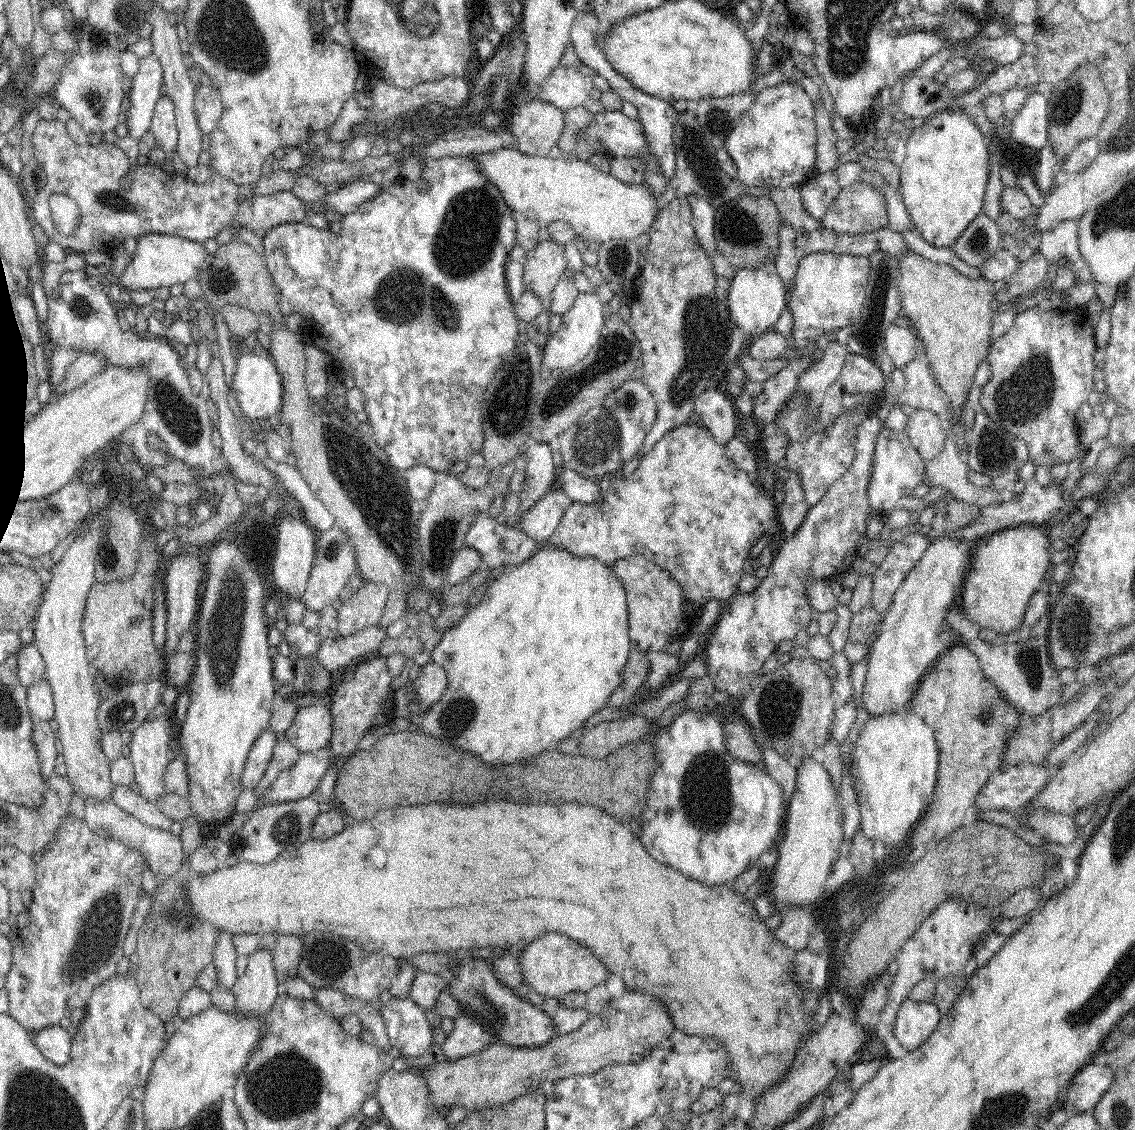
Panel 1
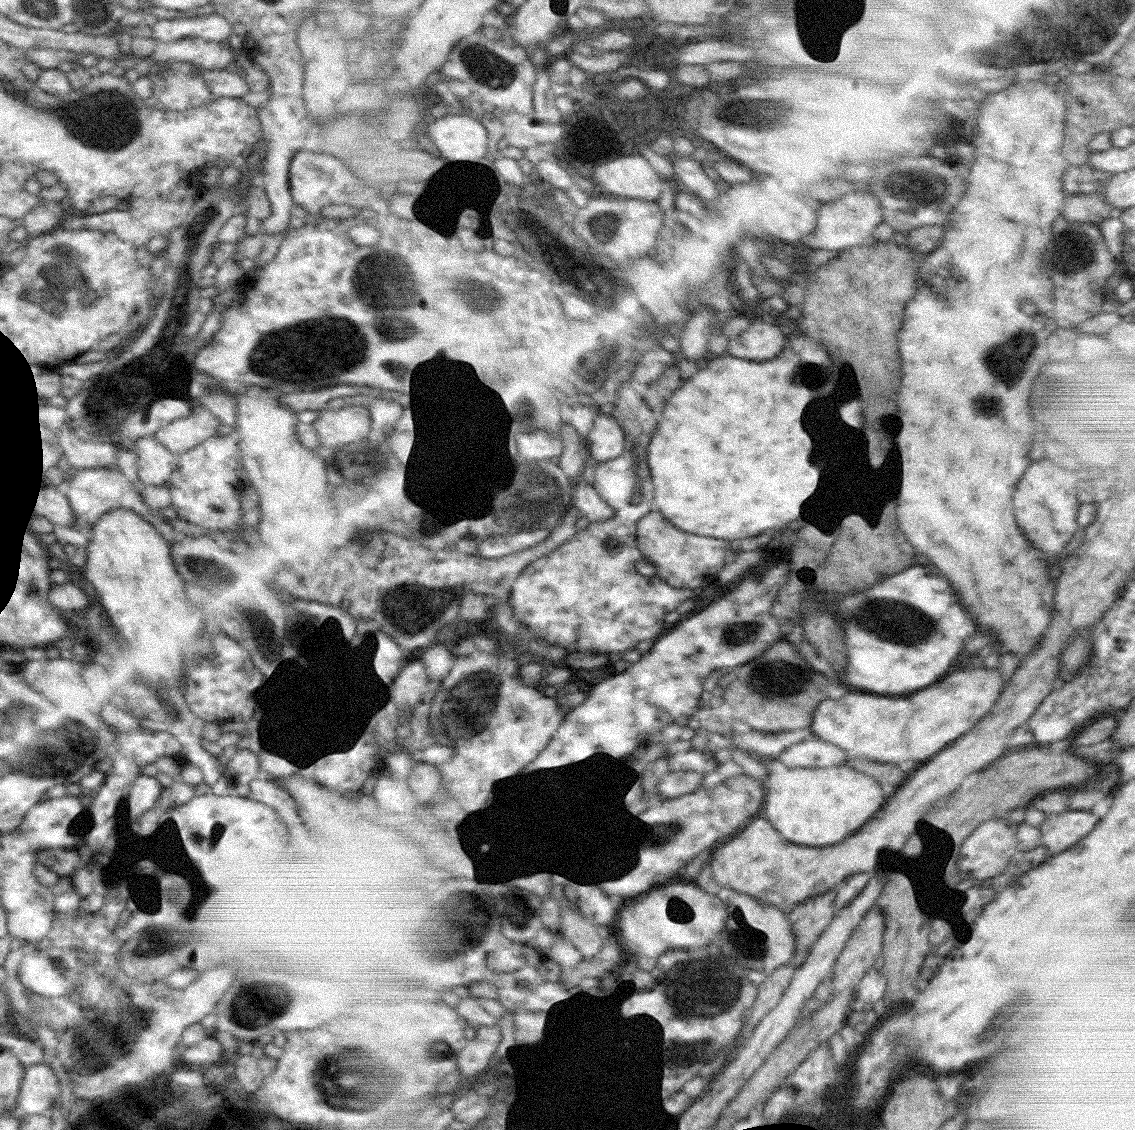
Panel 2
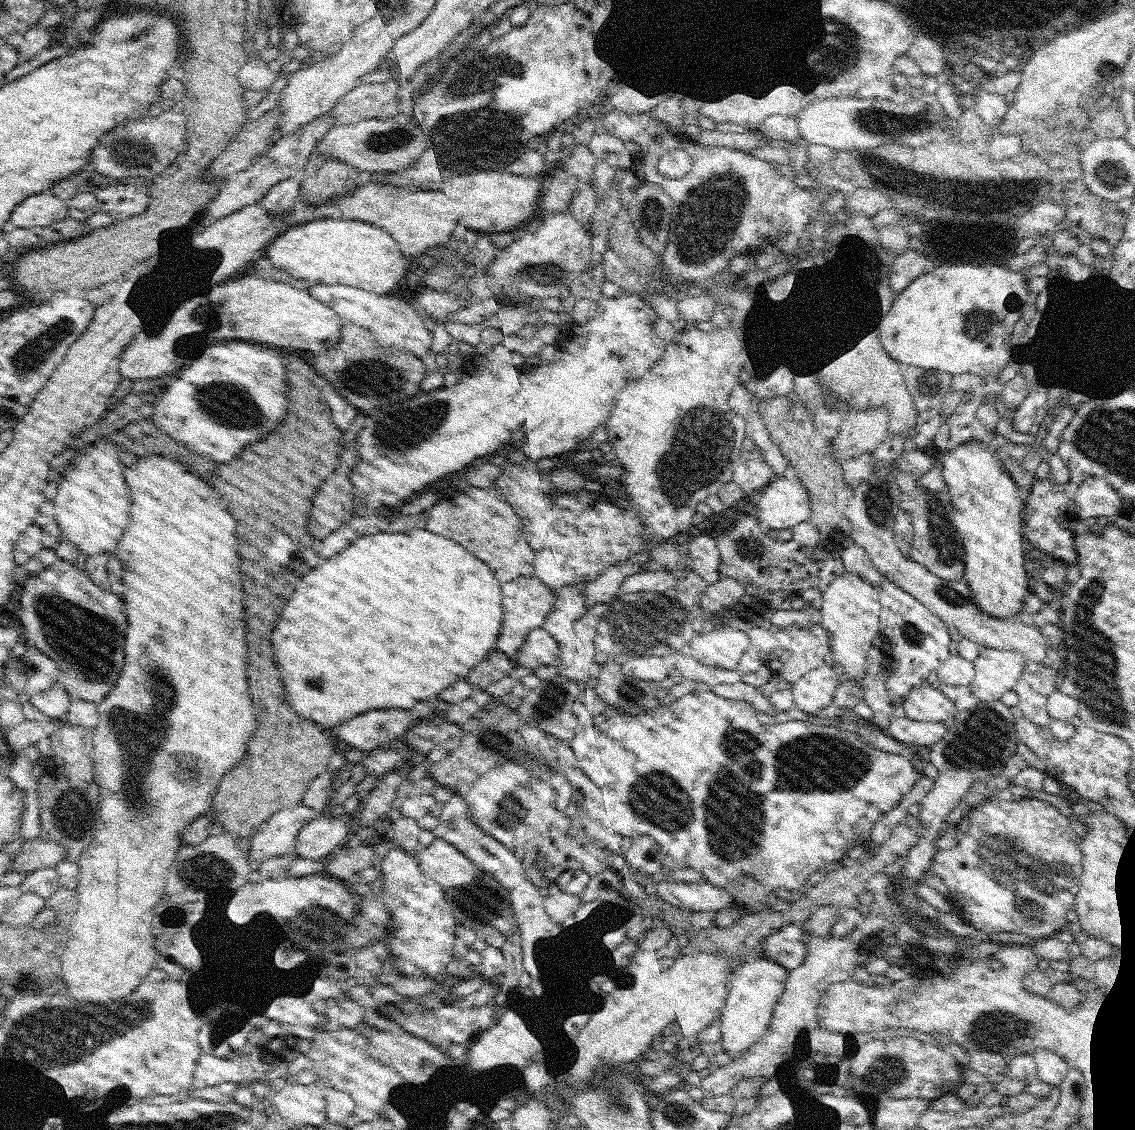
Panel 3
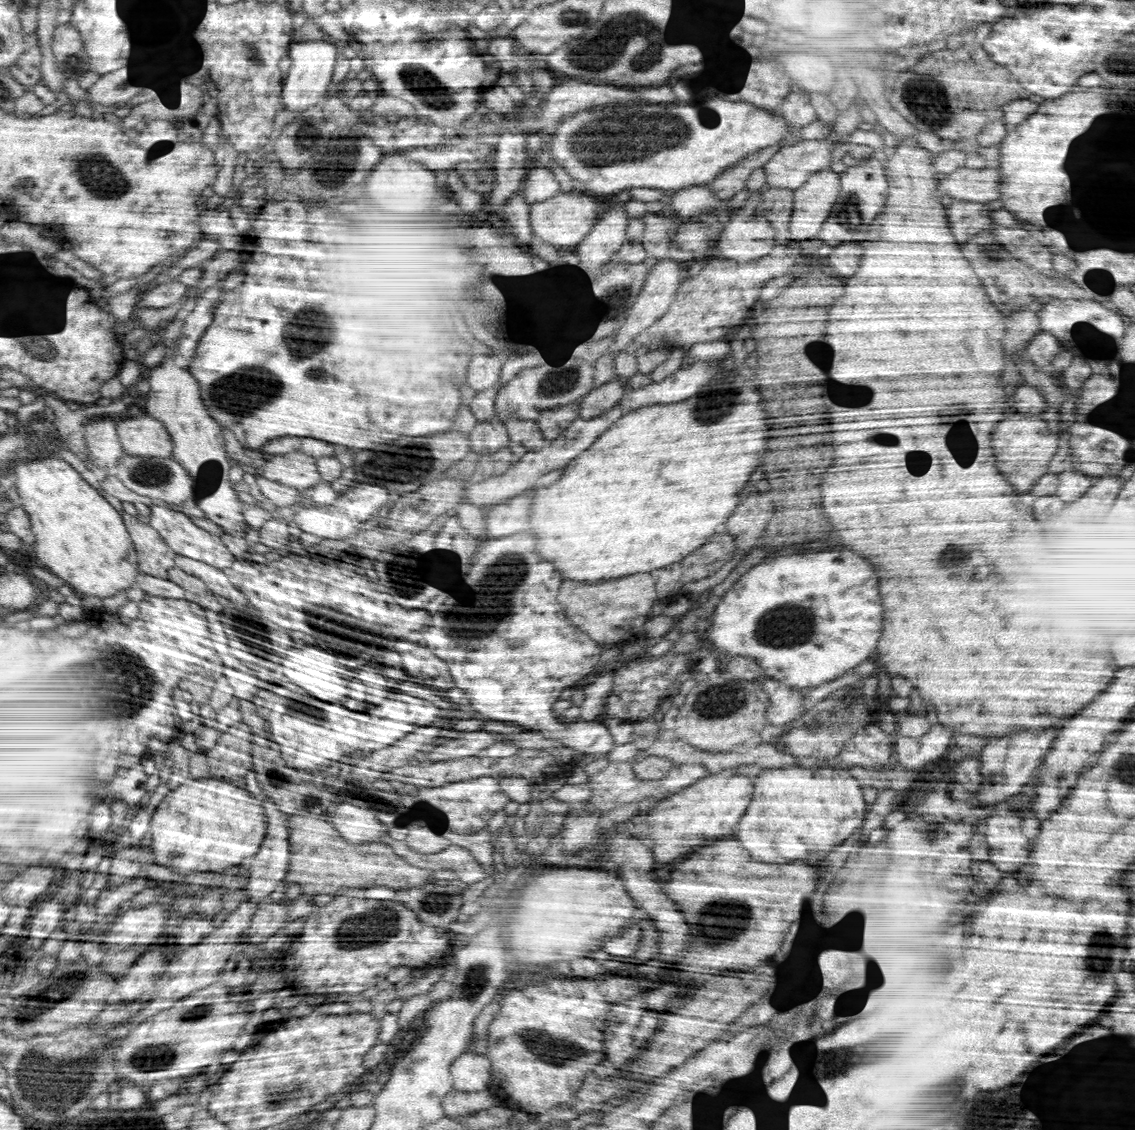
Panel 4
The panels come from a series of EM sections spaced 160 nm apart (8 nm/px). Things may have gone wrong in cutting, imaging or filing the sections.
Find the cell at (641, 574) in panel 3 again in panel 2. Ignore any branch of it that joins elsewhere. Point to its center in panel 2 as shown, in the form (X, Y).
(496, 547)

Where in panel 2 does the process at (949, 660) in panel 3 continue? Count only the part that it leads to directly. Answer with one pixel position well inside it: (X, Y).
(155, 466)

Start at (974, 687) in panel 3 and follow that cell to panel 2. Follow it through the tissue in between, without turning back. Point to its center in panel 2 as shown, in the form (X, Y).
(93, 492)

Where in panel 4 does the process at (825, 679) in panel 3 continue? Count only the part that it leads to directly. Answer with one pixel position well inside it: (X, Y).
(295, 471)

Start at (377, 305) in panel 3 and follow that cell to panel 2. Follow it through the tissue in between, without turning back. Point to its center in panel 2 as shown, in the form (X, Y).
(813, 753)

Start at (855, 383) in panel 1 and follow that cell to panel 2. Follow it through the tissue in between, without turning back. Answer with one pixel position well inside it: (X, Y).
(424, 780)

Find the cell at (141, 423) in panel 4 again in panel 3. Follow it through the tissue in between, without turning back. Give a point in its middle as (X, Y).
(932, 705)

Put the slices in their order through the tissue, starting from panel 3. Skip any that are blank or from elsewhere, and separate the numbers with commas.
3, 2, 1, 4

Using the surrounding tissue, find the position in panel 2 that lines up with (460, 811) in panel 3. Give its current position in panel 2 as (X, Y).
(650, 237)

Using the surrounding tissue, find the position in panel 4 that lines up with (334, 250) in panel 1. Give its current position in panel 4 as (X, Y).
(275, 268)

